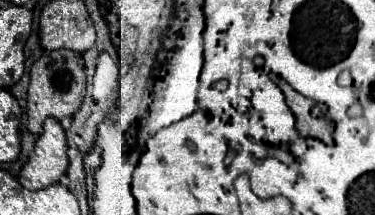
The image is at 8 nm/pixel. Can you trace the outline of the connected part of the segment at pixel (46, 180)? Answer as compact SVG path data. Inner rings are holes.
M47 118L27 164L19 172L19 182L29 190L45 188L57 182L61 174L65 174L67 164L69 158L65 130L61 128L59 120Z

